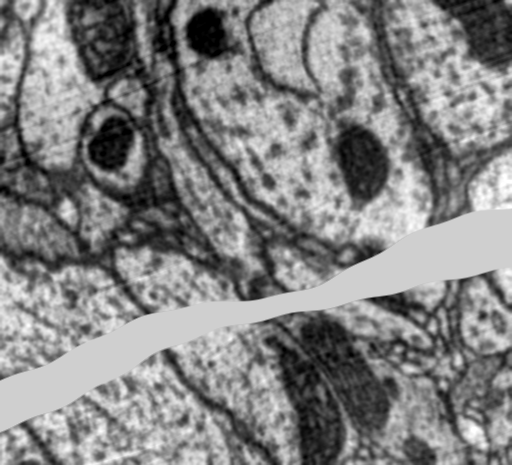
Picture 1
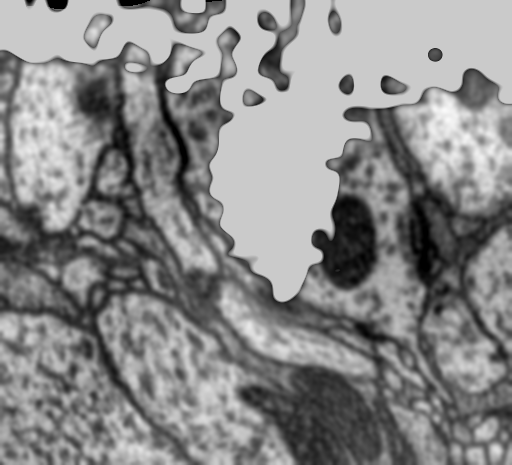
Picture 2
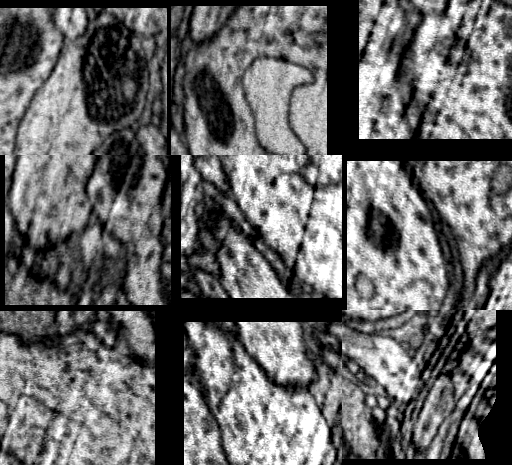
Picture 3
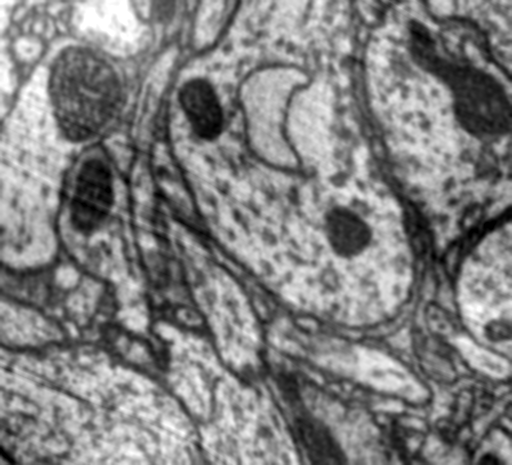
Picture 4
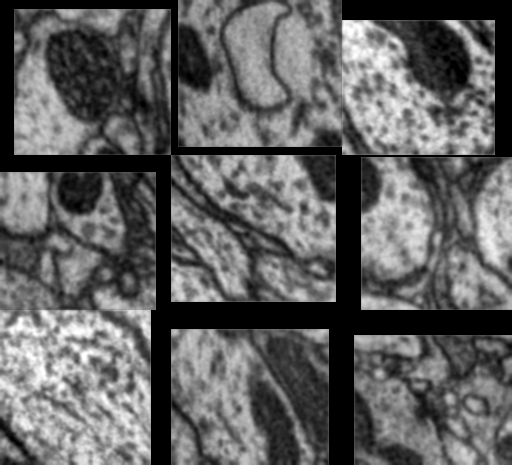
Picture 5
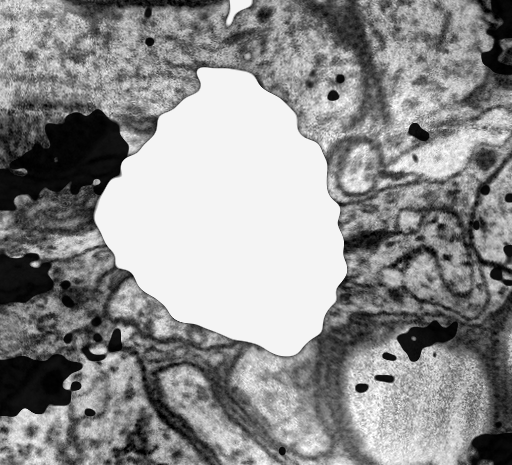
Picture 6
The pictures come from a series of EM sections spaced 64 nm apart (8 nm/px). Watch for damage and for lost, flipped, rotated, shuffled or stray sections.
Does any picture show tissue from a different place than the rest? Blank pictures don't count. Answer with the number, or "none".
6

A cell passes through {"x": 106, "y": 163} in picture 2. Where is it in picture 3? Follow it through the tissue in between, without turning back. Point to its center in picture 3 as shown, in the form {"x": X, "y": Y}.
{"x": 156, "y": 147}

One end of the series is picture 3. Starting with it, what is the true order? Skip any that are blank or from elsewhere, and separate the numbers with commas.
3, 4, 5, 1, 2

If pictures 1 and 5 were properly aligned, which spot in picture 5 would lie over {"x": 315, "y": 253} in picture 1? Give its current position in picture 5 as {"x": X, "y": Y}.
{"x": 287, "y": 255}

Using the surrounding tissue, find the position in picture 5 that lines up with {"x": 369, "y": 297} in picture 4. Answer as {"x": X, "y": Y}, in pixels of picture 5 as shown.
{"x": 394, "y": 247}

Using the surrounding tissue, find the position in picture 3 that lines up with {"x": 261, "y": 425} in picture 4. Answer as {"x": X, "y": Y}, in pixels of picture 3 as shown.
{"x": 293, "y": 417}

